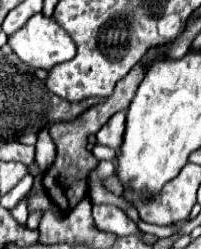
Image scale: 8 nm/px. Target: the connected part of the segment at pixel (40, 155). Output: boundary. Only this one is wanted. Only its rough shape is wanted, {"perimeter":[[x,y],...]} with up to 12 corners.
{"perimeter":[[49,126],[37,134],[37,154],[43,172],[55,160],[55,144]]}

